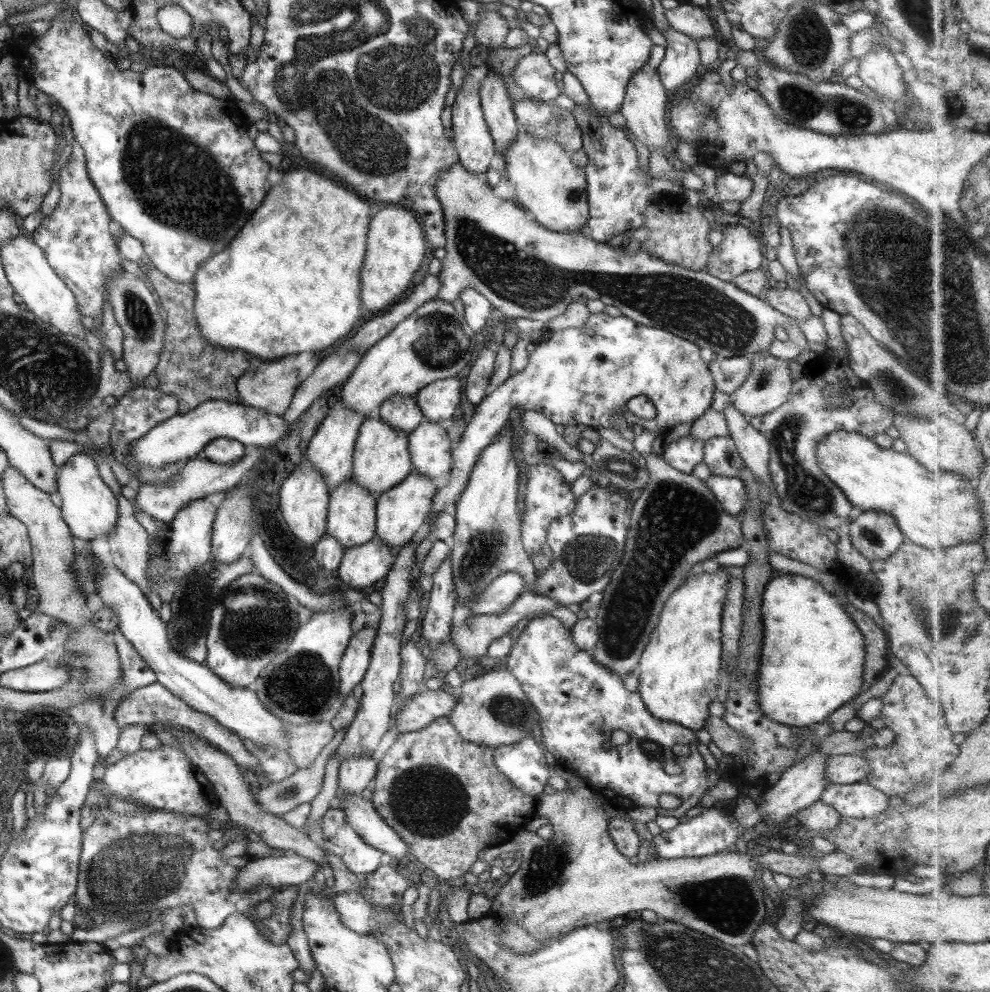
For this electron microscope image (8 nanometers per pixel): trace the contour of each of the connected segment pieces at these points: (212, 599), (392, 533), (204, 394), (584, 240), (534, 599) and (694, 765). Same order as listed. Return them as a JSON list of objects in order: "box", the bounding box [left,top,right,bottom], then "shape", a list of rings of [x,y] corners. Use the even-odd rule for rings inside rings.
[{"box":[166,554,255,664],"shape":[[[245,554],[232,564],[221,564],[221,562],[209,560],[201,567],[197,566],[181,581],[177,581],[173,599],[169,603],[171,619],[166,625],[167,645],[174,647],[177,654],[183,654],[185,658],[191,658],[193,662],[203,664],[206,657],[206,637],[211,609],[213,609],[215,602],[220,600],[223,589],[226,589],[239,576],[248,573],[255,573],[255,571]]]},{"box":[373,470,435,549],"shape":[[[412,470],[397,486],[392,486],[380,494],[375,503],[376,523],[373,542],[387,544],[392,549],[409,542],[418,529],[423,527],[426,516],[431,510],[435,491],[435,485],[431,478],[421,476]]]},{"box":[142,266,263,414],"shape":[[[142,266],[145,280],[155,294],[157,303],[165,310],[165,331],[163,331],[163,347],[159,353],[153,374],[158,380],[158,388],[163,394],[169,394],[177,400],[178,414],[185,414],[207,400],[225,400],[238,402],[236,381],[239,376],[257,369],[263,362],[251,354],[241,350],[225,350],[205,342],[199,336],[197,320],[193,314],[195,300],[191,285],[175,282],[161,274],[157,269]]]},{"box":[435,162,827,358],"shape":[[[458,162],[439,170],[435,178],[435,197],[443,209],[445,236],[445,255],[440,261],[439,290],[436,298],[453,302],[461,290],[471,285],[485,297],[493,308],[506,318],[529,318],[542,324],[551,318],[563,314],[571,301],[586,301],[597,298],[604,305],[615,306],[620,314],[633,319],[639,324],[659,327],[679,338],[695,343],[699,348],[708,346],[717,358],[743,357],[747,354],[768,349],[775,338],[776,326],[785,326],[794,322],[802,332],[805,340],[823,348],[827,333],[823,322],[817,316],[809,314],[805,320],[793,320],[771,308],[757,296],[751,296],[737,288],[731,281],[721,281],[707,274],[705,270],[687,270],[677,264],[657,262],[655,256],[637,252],[627,256],[619,250],[613,250],[605,244],[599,244],[588,236],[579,233],[553,233],[533,220],[527,220],[527,213],[513,202],[497,198],[489,185],[477,178],[477,174],[467,172]]]},{"box":[449,590,561,660],"shape":[[[523,590],[517,596],[517,599],[507,609],[503,610],[503,612],[499,612],[499,614],[470,615],[465,620],[461,620],[459,624],[453,624],[449,642],[455,645],[455,649],[459,651],[461,660],[472,656],[483,656],[486,654],[489,643],[498,637],[508,635],[512,627],[521,619],[525,618],[527,614],[541,614],[541,612],[549,612],[549,610],[561,606],[561,604],[549,598],[537,596]]]},{"box":[501,615,713,818],"shape":[[[551,615],[533,618],[527,622],[522,634],[511,646],[501,666],[507,669],[519,683],[522,694],[539,716],[539,727],[545,750],[552,754],[559,766],[585,779],[587,785],[605,801],[625,812],[638,806],[653,808],[657,816],[679,818],[689,808],[697,805],[703,794],[713,783],[712,776],[705,770],[699,751],[698,740],[689,729],[653,718],[645,709],[638,693],[627,692],[621,677],[597,664],[592,656],[579,650],[571,641],[569,630],[565,630],[560,620]],[[613,730],[623,730],[628,734],[628,742],[603,748]],[[660,794],[673,794],[679,798],[679,806],[664,809],[657,803]]]}]

